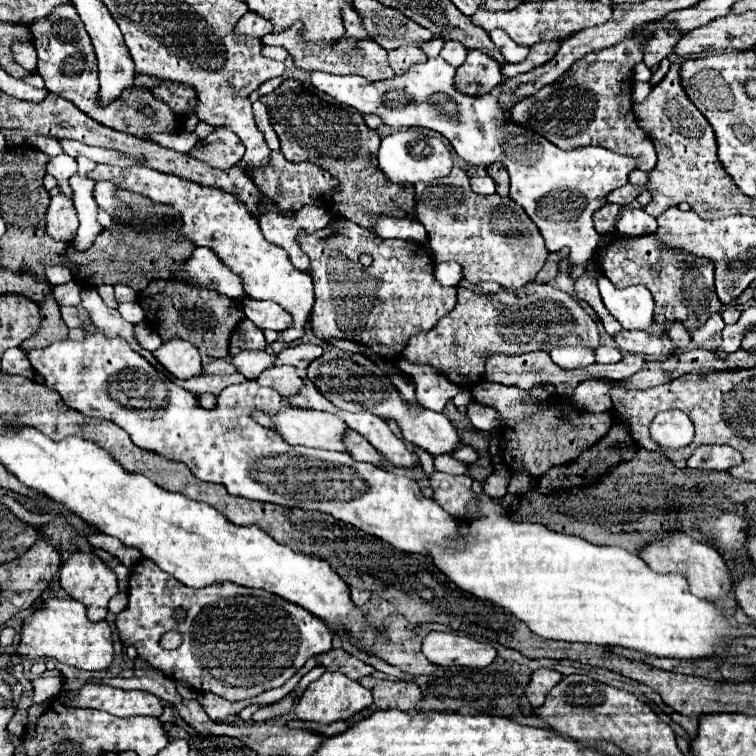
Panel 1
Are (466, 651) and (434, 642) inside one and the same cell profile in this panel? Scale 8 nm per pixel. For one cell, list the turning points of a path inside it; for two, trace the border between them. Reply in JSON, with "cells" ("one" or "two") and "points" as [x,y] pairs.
{"cells":"one","points":[[449,647]]}

